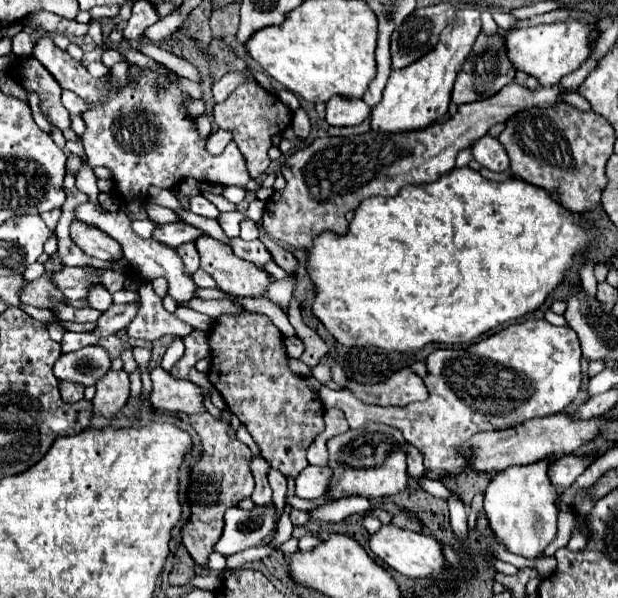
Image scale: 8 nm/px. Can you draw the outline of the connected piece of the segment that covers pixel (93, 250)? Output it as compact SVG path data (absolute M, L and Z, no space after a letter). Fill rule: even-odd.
M74 217L70 225L70 239L90 257L110 261L114 257L122 255L120 243L116 243L112 237L108 237L104 231L80 221Z

